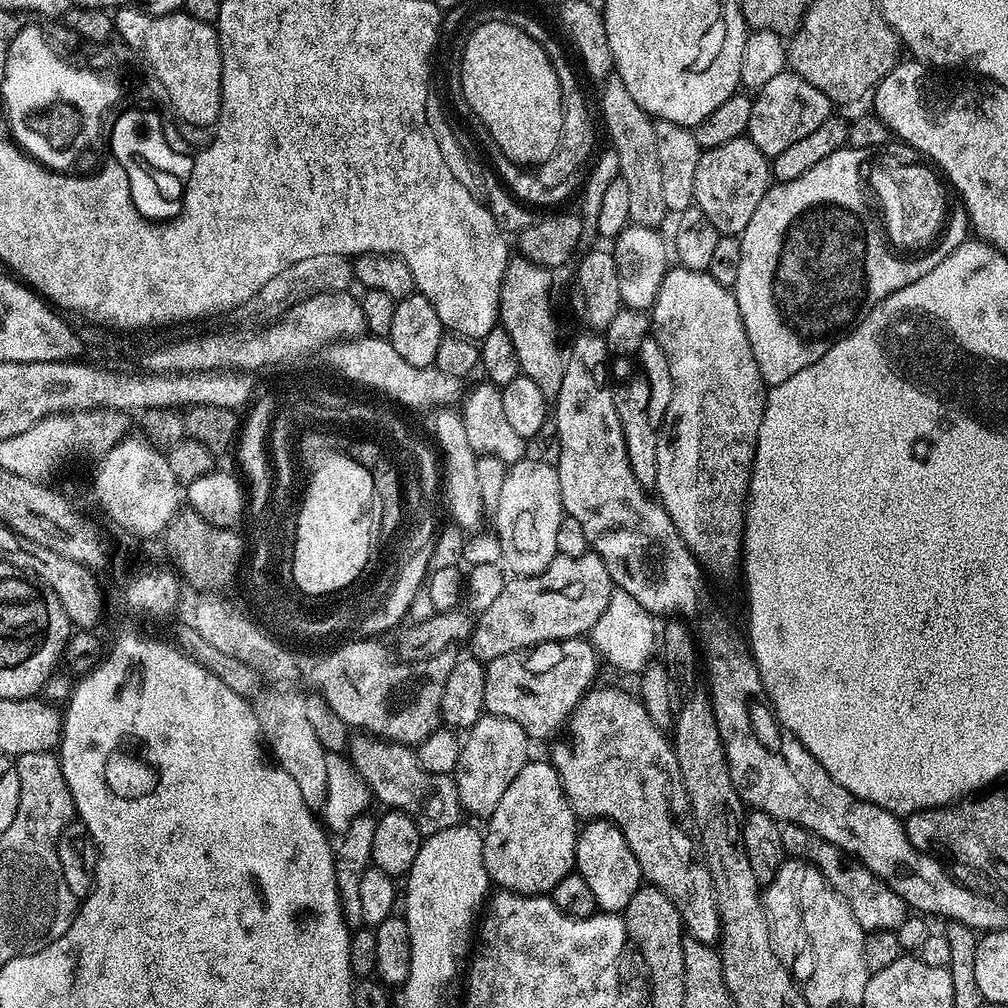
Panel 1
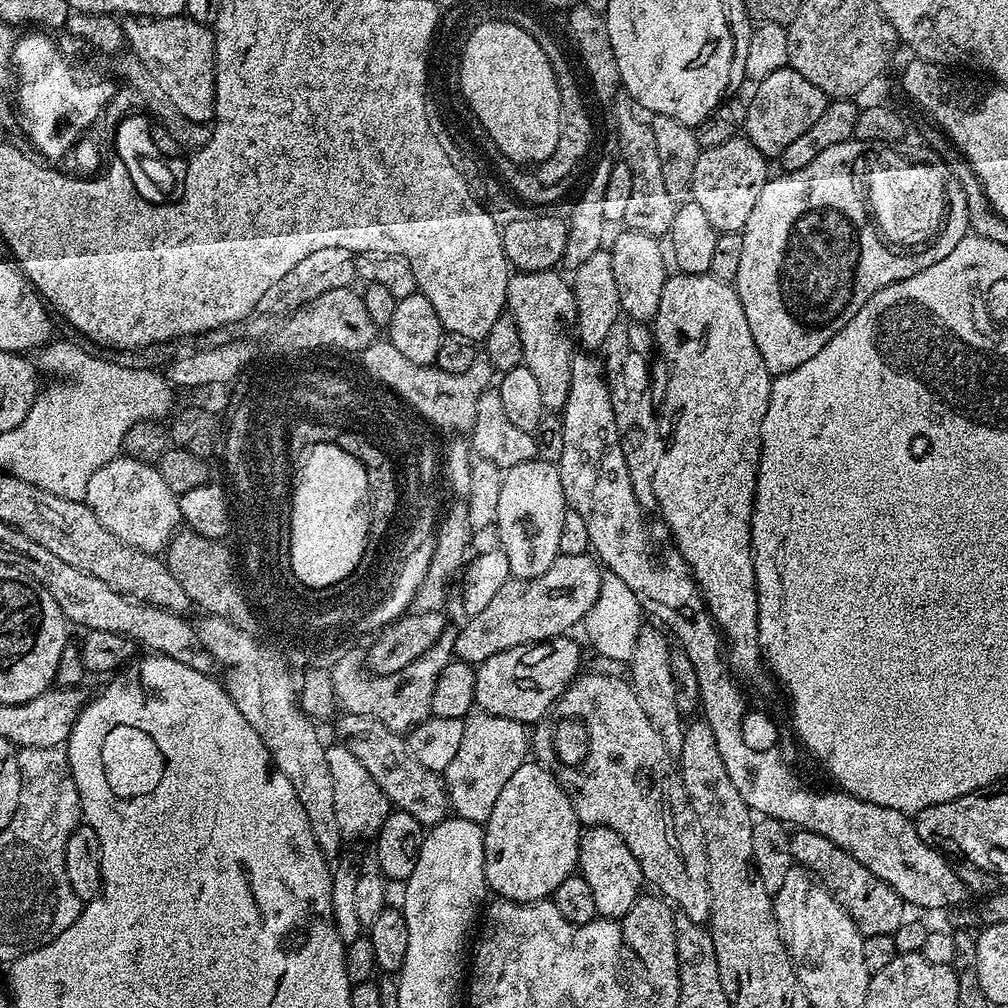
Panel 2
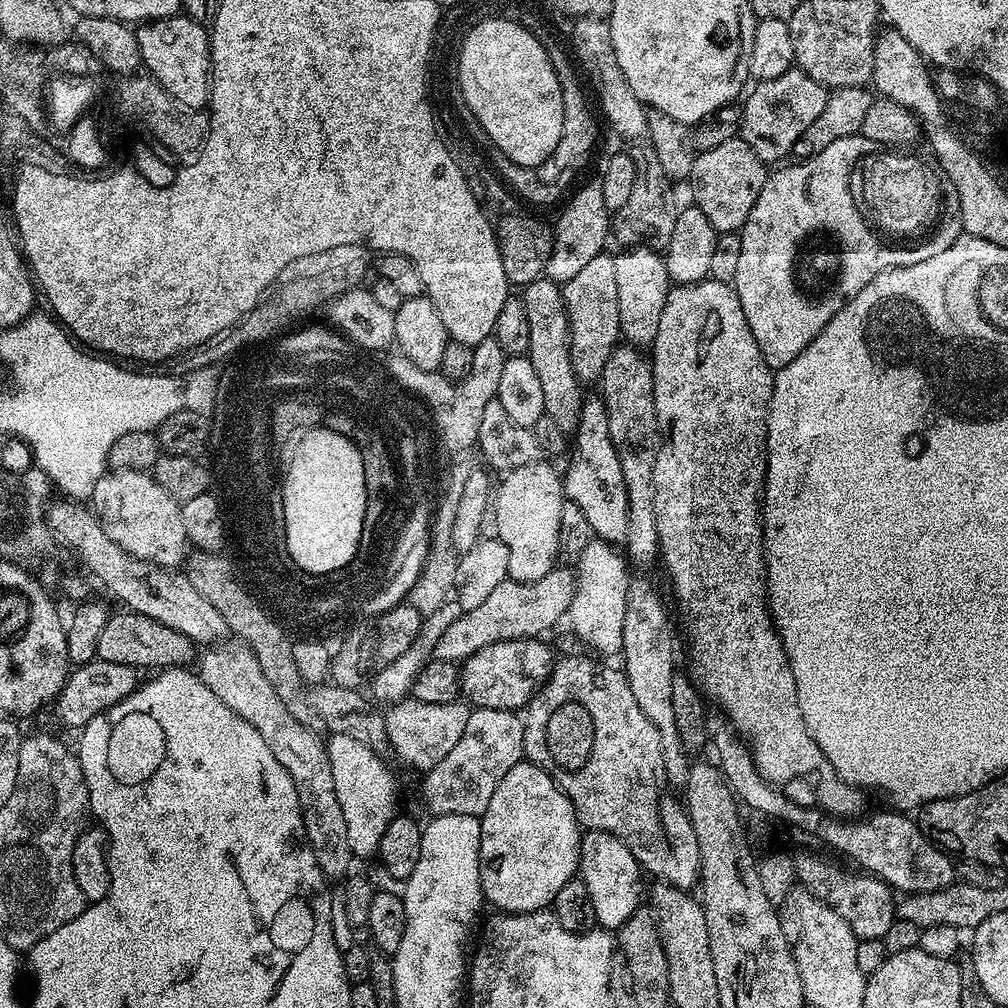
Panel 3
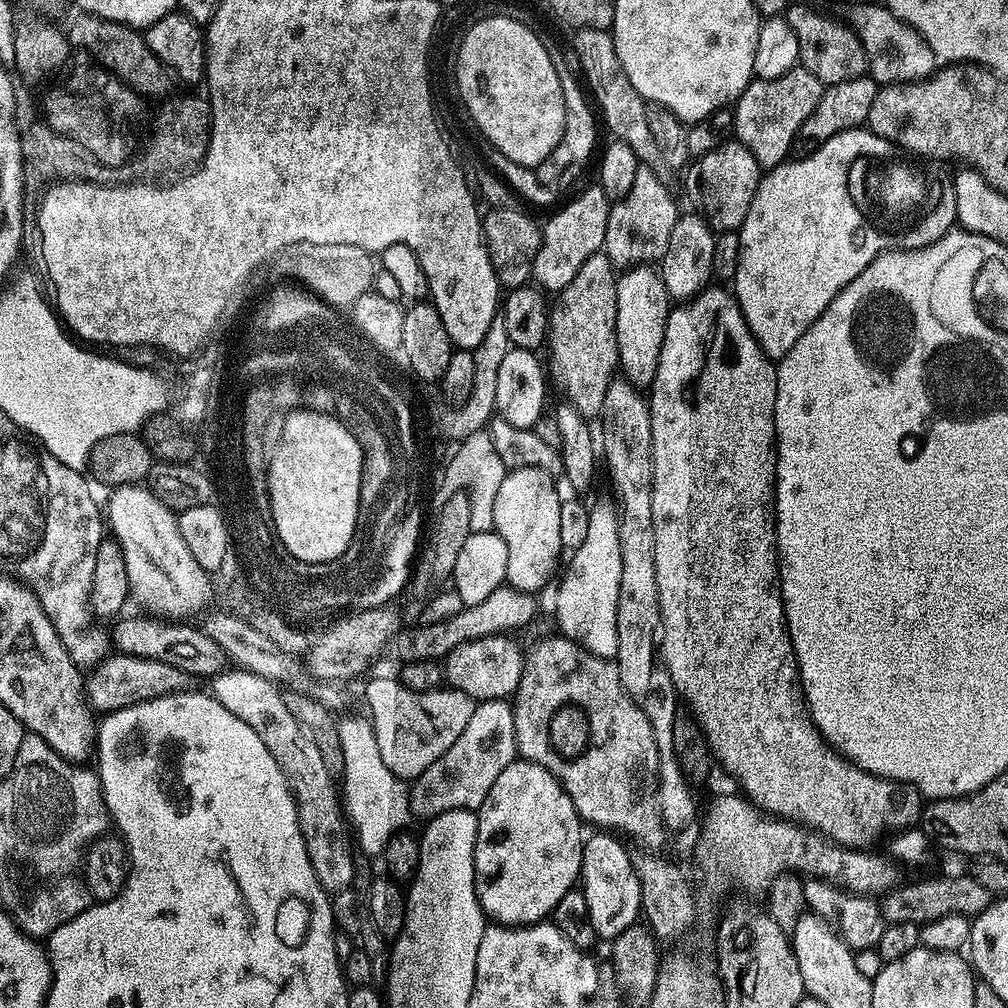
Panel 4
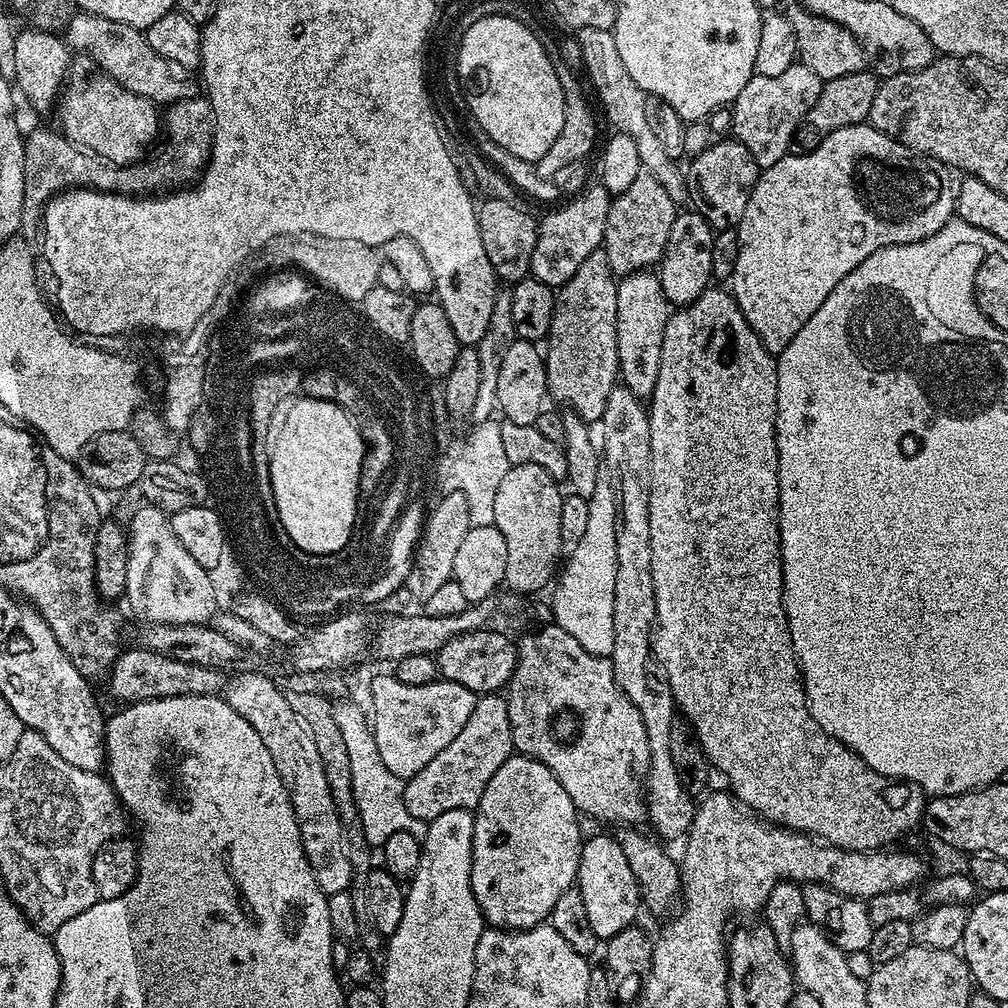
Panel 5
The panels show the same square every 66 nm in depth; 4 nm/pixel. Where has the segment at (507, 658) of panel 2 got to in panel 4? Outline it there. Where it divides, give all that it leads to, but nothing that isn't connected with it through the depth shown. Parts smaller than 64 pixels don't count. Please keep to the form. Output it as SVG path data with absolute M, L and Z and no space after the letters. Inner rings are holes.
M508 634L487 636L476 638L474 642L464 642L450 650L450 654L442 660L445 681L477 702L508 700L520 684L526 659L525 649L520 649L512 639Z

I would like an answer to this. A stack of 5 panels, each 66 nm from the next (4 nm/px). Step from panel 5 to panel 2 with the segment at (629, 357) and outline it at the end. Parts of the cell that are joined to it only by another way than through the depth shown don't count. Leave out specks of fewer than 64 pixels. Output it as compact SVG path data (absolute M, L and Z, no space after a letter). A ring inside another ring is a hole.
M624 230L624 233L612 245L610 244L614 278L618 282L620 311L627 319L641 322L652 322L656 319L658 302L662 302L662 286L670 275L666 252L662 244L660 249L660 244L661 241L657 237L631 230Z

